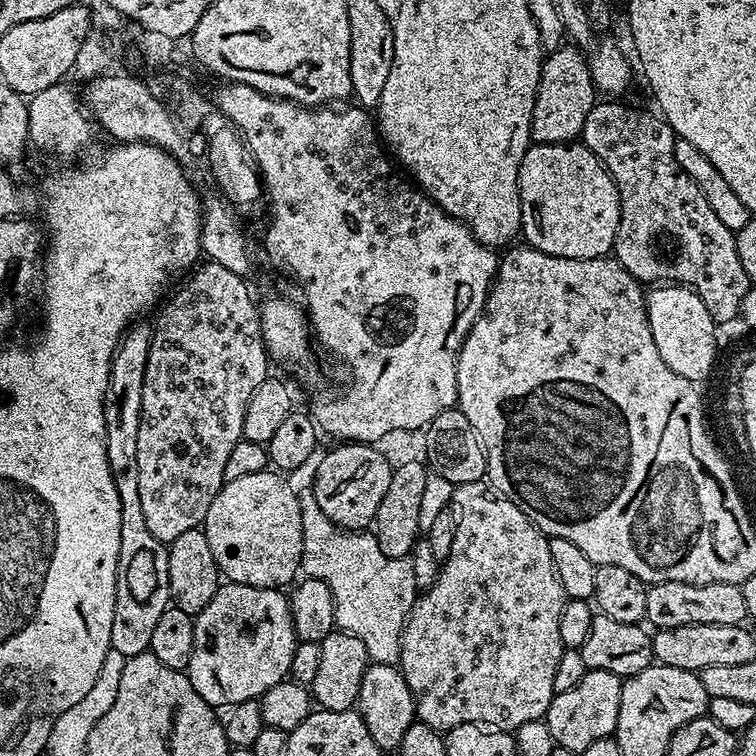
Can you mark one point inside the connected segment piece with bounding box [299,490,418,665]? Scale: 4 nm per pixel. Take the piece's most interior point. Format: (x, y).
(373, 595)

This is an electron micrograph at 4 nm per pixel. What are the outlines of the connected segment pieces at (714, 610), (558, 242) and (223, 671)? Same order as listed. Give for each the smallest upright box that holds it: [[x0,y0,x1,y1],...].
[[646,582,748,630],[520,142,620,258],[186,582,298,710]]

